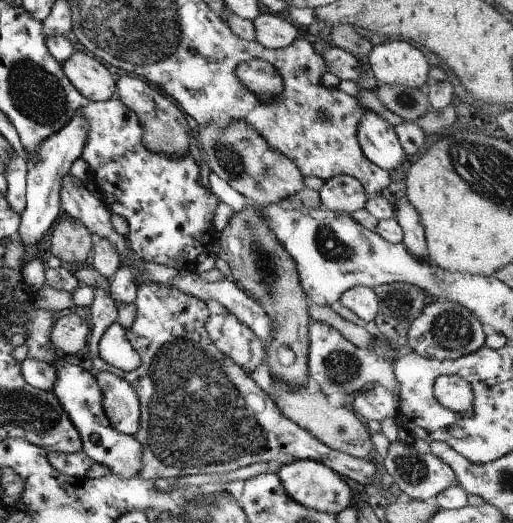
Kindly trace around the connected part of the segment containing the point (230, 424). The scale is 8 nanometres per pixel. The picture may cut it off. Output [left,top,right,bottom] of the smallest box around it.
[60,173,377,485]

